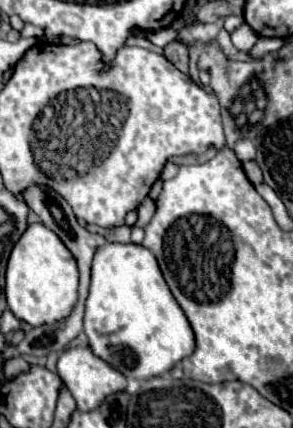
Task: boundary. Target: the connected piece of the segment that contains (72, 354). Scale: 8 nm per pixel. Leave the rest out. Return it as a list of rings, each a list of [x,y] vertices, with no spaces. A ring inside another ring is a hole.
[[[75,346],[75,348],[65,350],[57,362],[57,374],[61,376],[63,384],[73,394],[77,408],[85,410],[85,412],[97,408],[103,402],[103,398],[107,398],[109,394],[115,394],[115,392],[121,392],[127,388],[125,376],[119,370],[111,368],[111,364],[107,364],[105,360],[95,356],[89,346]]]

